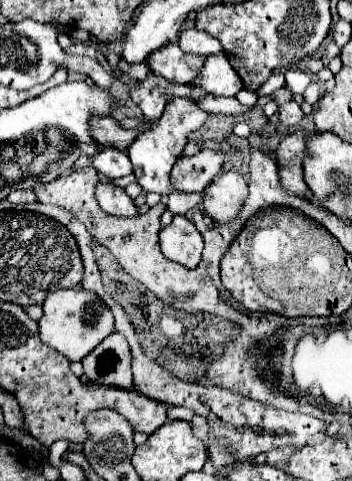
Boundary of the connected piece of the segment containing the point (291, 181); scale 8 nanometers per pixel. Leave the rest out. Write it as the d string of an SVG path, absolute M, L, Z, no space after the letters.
M301 130L287 134L277 146L277 166L285 190L289 190L291 194L299 194L307 200L313 200L311 190L303 180L305 150L307 150L307 136Z

